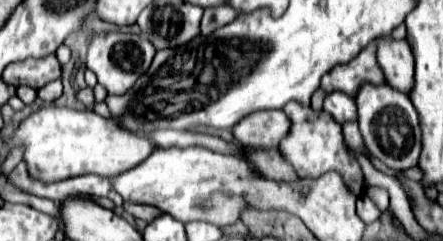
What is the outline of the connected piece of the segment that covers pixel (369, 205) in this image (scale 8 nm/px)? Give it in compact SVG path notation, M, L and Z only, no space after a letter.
M367 195L358 197L356 201L356 212L363 219L363 223L373 223L381 215L381 211L377 209L377 205Z

